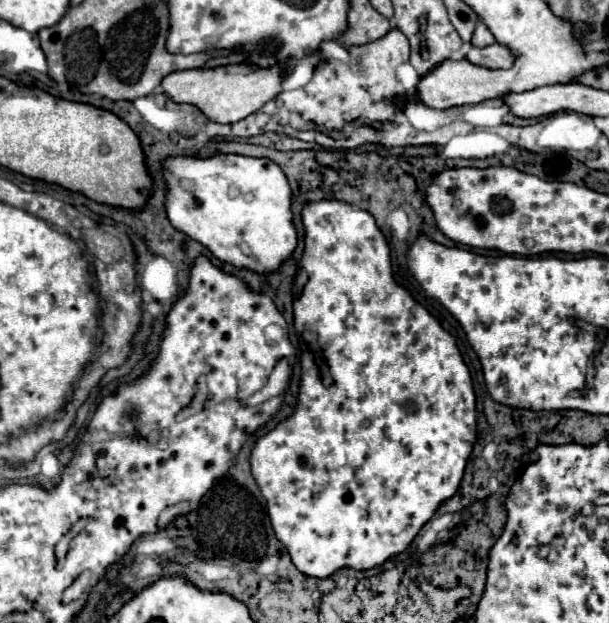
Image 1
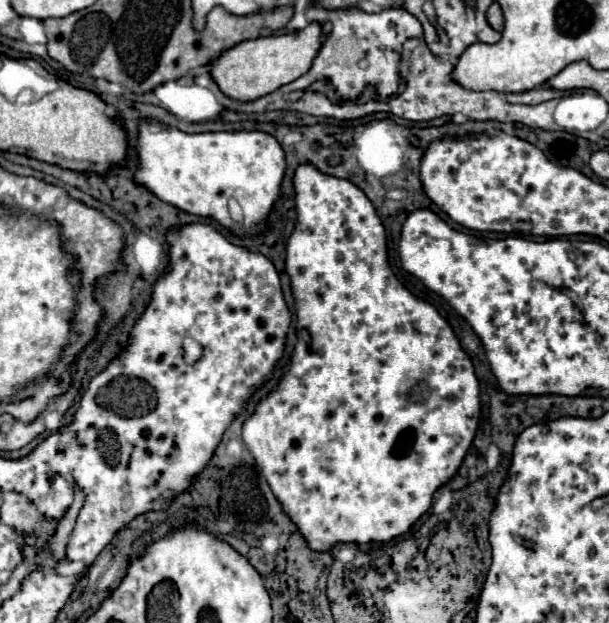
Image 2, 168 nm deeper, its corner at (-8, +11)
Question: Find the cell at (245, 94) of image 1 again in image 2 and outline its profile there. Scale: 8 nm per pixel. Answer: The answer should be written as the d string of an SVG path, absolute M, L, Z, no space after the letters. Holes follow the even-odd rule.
M314 22L308 24L304 30L292 34L246 40L236 44L234 48L224 50L218 58L214 58L210 62L210 74L222 90L222 94L226 94L228 98L238 102L254 102L306 74L320 50L320 38L322 28Z

